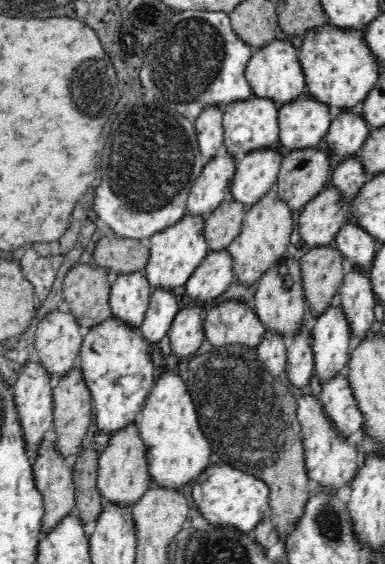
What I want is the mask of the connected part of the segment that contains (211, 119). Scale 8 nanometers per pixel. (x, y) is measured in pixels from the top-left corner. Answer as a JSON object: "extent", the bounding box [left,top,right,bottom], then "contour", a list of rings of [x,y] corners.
{"extent":[194,106,224,163],"contour":[[[218,106],[206,108],[194,122],[199,149],[206,163],[224,147],[223,111]]]}

